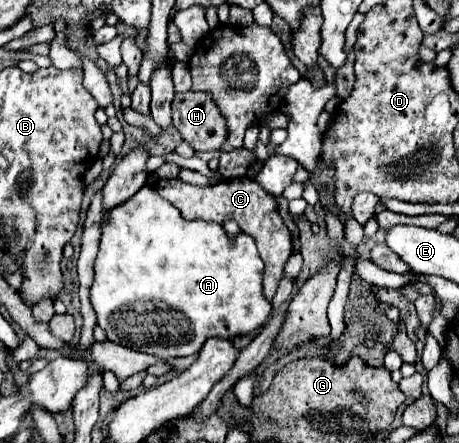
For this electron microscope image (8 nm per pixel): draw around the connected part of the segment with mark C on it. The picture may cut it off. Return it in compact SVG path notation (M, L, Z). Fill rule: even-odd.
M244 176L244 178L230 178L230 180L222 180L216 186L196 186L184 180L156 180L152 184L152 188L170 204L174 204L180 214L186 220L212 220L222 224L224 220L236 220L240 230L250 234L256 240L260 258L266 266L264 270L264 296L268 300L274 298L276 288L278 288L278 280L284 274L284 266L288 262L288 258L292 256L292 234L286 228L280 212L278 212L278 202L274 196L270 196L258 182L254 182L252 178Z

